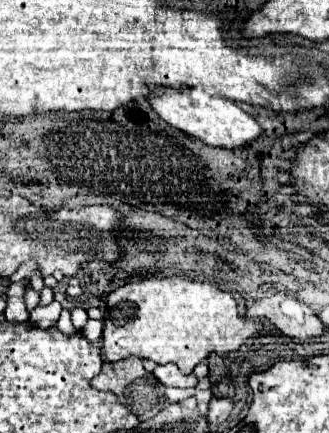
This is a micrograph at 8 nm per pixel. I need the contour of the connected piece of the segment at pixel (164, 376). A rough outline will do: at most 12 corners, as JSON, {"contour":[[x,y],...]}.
{"contour":[[176,364],[156,366],[156,378],[164,386],[194,388],[198,378],[182,374]]}

